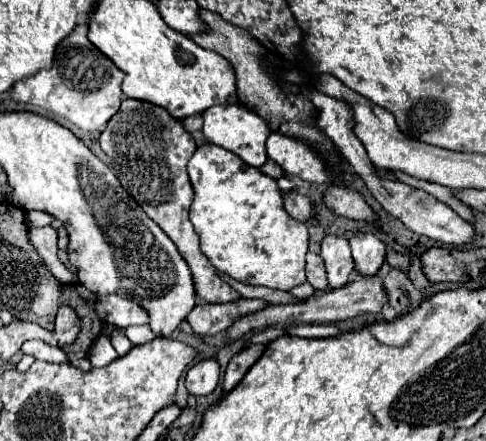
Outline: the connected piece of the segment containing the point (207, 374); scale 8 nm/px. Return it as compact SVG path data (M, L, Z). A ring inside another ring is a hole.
M215 357L195 363L193 369L189 369L189 373L187 373L187 381L185 381L187 391L195 397L213 393L215 381L219 381L219 373L221 371L219 371L219 363Z

